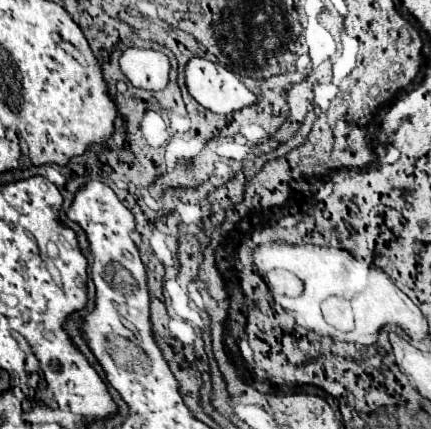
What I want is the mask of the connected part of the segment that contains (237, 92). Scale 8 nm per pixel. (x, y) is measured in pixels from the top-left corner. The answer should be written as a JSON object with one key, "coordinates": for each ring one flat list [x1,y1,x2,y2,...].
{"coordinates":[[193,58,187,64,187,88,201,106,217,114,231,114,257,102,237,74,205,58]]}

